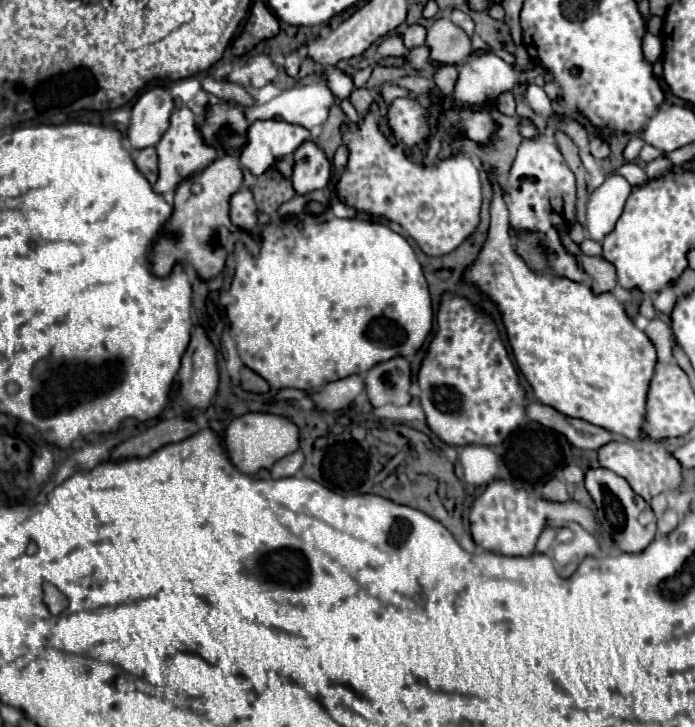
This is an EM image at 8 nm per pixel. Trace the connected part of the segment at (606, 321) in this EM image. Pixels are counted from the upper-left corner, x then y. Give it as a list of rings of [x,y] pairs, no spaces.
[[[494,171],[488,173],[492,197],[490,197],[490,231],[482,247],[480,257],[466,271],[466,279],[476,283],[500,309],[510,345],[520,371],[526,375],[534,389],[534,395],[544,403],[560,411],[562,415],[584,419],[592,425],[604,427],[610,433],[622,435],[628,441],[640,441],[640,431],[646,417],[648,385],[658,365],[656,347],[650,337],[638,329],[626,309],[618,303],[614,293],[594,293],[590,285],[576,283],[556,275],[532,273],[526,263],[514,253],[512,239],[508,235],[508,209],[504,193],[496,181]]]

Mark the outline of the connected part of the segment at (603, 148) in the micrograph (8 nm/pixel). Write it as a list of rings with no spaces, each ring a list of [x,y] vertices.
[[[596,135],[596,137],[590,141],[590,153],[592,153],[596,159],[604,159],[604,157],[608,157],[608,153],[610,153],[608,141]]]

